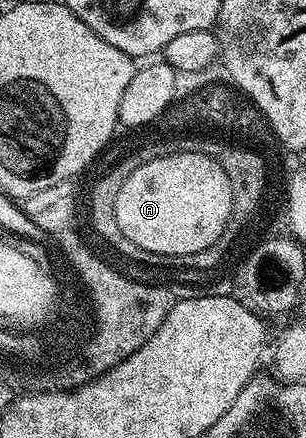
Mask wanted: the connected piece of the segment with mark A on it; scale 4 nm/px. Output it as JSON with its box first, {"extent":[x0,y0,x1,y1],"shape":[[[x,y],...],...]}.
{"extent":[115,152,233,259],"shape":[[[210,152],[167,154],[137,167],[137,171],[133,171],[133,175],[120,184],[121,191],[115,194],[117,227],[139,251],[170,259],[200,253],[214,244],[232,224],[233,191],[229,191],[229,178],[225,171],[221,171],[218,159],[211,156]]]}

